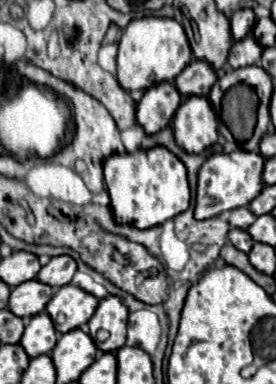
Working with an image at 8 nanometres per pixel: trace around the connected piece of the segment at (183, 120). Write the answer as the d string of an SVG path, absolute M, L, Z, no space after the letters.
M206 97L184 99L172 121L176 143L186 153L202 153L218 139L218 119Z

